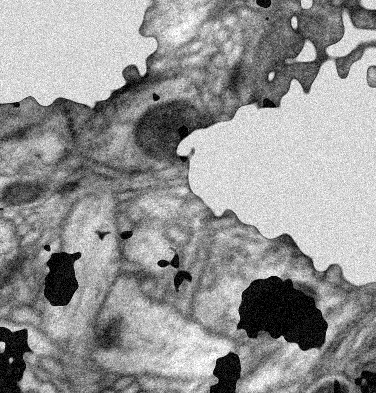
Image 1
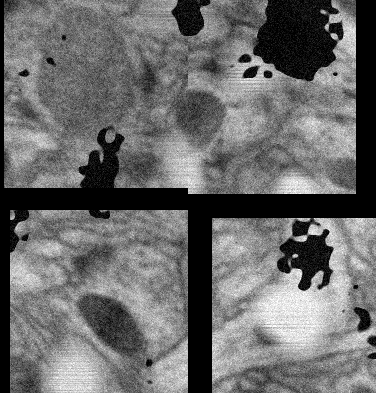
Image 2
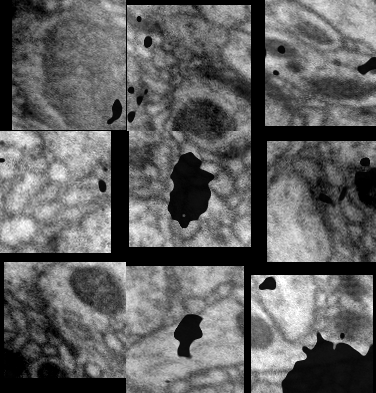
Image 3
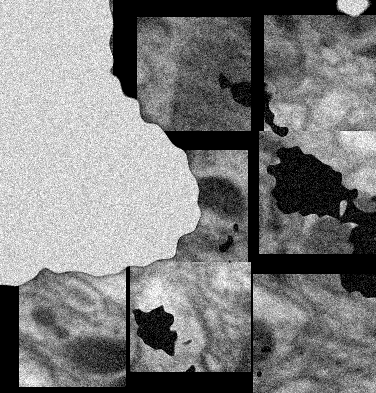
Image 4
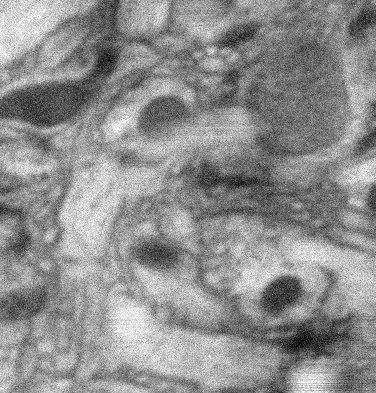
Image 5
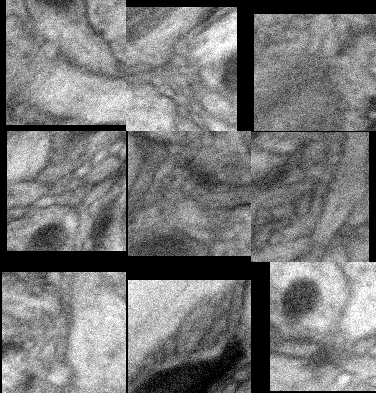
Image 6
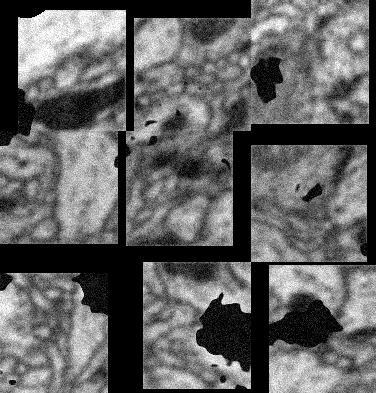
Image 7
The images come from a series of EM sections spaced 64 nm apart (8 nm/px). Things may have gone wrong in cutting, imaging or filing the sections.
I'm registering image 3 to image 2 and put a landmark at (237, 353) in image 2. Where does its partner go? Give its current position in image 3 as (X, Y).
(226, 343)

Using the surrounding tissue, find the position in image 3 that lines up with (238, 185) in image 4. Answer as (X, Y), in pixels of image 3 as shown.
(116, 277)

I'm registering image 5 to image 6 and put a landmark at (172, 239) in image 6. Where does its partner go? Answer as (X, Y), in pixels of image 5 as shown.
(170, 250)

